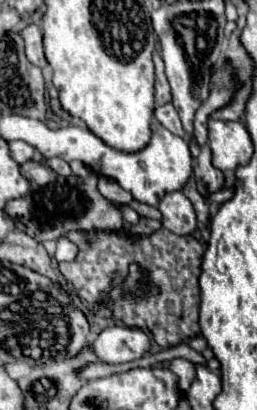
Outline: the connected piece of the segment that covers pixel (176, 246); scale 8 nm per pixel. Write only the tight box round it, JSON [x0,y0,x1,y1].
[59,229,203,347]

